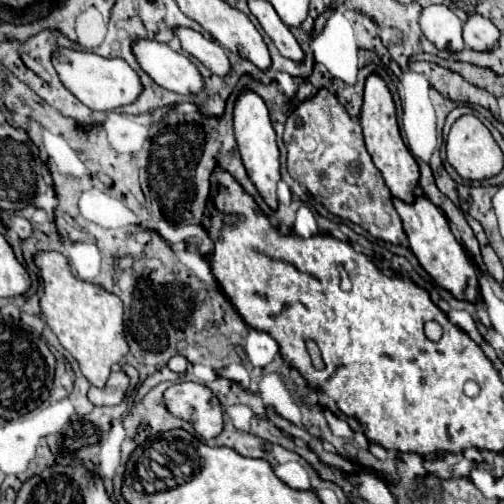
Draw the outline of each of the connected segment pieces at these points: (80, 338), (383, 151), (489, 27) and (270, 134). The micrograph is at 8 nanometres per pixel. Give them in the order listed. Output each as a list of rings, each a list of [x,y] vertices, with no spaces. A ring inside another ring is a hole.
[[[41,252],[35,256],[35,262],[41,268],[41,278],[45,282],[45,292],[41,296],[41,314],[45,322],[55,332],[61,346],[67,348],[79,362],[87,380],[93,386],[103,388],[109,380],[111,366],[121,362],[121,358],[129,352],[121,298],[97,284],[75,278],[67,258],[61,252]]]
[[[369,74],[365,80],[365,96],[363,96],[363,108],[361,108],[361,128],[365,136],[365,146],[367,152],[371,154],[375,166],[383,174],[385,184],[389,186],[391,194],[403,202],[413,202],[415,194],[413,190],[419,184],[419,166],[407,146],[403,144],[399,126],[397,126],[397,116],[395,116],[395,102],[393,96],[385,84],[385,80],[379,74]]]
[[[471,14],[467,18],[467,22],[463,24],[465,46],[469,46],[473,50],[493,48],[497,38],[499,38],[499,30],[495,28],[495,24],[489,18],[485,18],[481,14]]]
[[[243,88],[237,102],[235,102],[235,110],[233,110],[233,124],[235,124],[235,138],[237,138],[237,146],[241,148],[241,158],[243,164],[247,168],[249,178],[253,180],[253,184],[257,186],[259,194],[263,196],[263,200],[275,210],[277,208],[277,182],[279,182],[279,148],[277,148],[277,136],[269,118],[269,110],[263,102],[263,98],[249,90]]]

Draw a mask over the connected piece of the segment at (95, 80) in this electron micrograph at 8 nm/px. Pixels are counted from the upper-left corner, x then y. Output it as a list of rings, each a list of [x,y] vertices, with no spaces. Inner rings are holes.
[[[57,48],[53,50],[51,62],[59,74],[61,84],[91,110],[113,110],[131,104],[141,94],[141,82],[137,72],[121,58],[103,58],[93,52]]]

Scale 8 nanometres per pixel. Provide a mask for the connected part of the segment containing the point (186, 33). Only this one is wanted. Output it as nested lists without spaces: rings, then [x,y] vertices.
[[[175,26],[173,32],[179,38],[181,48],[187,54],[195,56],[213,74],[217,74],[217,76],[227,76],[229,74],[231,66],[229,66],[229,60],[227,60],[227,52],[225,52],[225,48],[221,44],[217,44],[213,40],[207,40],[203,34],[195,32],[193,28]]]

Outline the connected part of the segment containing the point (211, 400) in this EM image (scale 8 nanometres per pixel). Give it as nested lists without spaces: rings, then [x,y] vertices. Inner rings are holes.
[[[179,382],[169,386],[163,398],[169,412],[183,420],[189,418],[201,438],[209,440],[221,434],[223,408],[207,386],[197,382]]]

